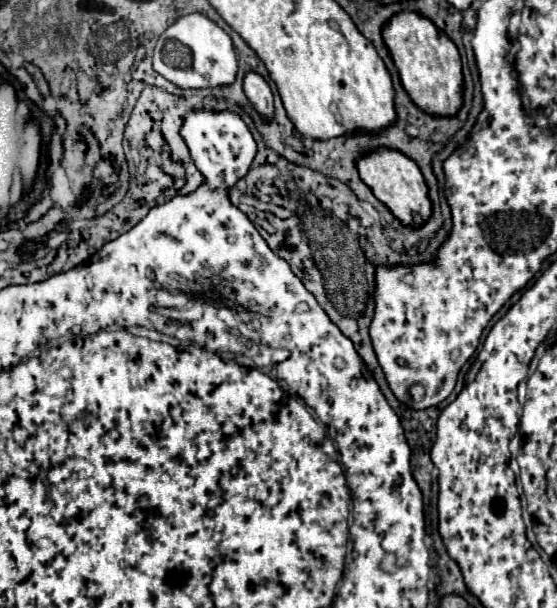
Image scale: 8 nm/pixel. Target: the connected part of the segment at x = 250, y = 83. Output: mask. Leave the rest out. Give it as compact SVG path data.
M249 73L249 75L245 75L243 87L245 87L245 95L247 95L249 103L255 107L255 111L265 121L269 121L273 117L273 95L271 95L267 81L257 73Z

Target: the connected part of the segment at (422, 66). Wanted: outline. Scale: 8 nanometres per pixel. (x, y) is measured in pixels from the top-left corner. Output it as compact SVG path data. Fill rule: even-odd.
M413 11L397 13L385 27L385 43L393 55L401 83L417 107L435 117L453 117L463 105L463 65L455 43L433 23Z

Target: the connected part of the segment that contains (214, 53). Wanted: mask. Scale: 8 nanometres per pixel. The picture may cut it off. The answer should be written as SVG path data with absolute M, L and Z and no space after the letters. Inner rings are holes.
M201 13L185 15L157 41L153 69L181 89L213 89L231 85L237 77L237 57L229 35Z

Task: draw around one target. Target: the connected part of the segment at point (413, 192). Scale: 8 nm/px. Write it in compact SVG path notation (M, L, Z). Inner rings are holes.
M379 149L375 153L369 153L369 155L363 155L359 161L357 161L357 169L359 169L359 175L363 179L365 185L371 187L373 195L389 207L389 211L393 213L393 217L405 225L405 227L411 227L413 223L413 215L421 215L423 221L427 221L433 213L433 207L431 207L431 199L429 199L429 189L427 189L427 183L417 167L417 163L413 163L411 159L405 159L405 155L401 155L399 151L385 151L385 149Z

